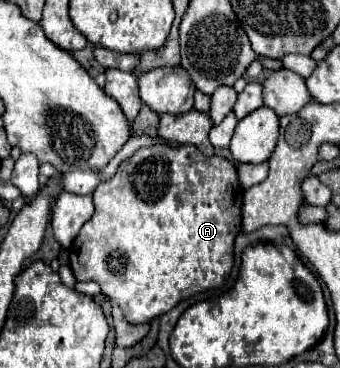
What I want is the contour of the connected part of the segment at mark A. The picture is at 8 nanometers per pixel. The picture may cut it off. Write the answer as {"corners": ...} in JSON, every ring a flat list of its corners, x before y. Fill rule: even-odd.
{"corners":[[192,145,140,147,118,165,108,181,96,187,92,195,96,211,70,247,70,269,78,281,96,281,102,293,124,311,128,323,148,323,180,299,226,281,234,263,234,237,242,229,242,193,236,169,224,157,208,159]]}

